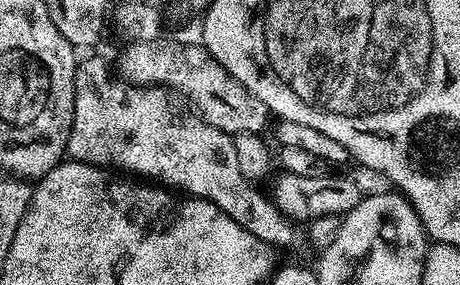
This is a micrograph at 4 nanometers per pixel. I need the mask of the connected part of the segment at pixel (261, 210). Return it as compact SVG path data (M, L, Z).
M95 54L92 56L92 58L87 58L78 63L75 68L75 107L73 108L73 128L69 132L69 140L67 141L67 154L70 155L74 161L77 162L84 162L85 164L89 164L90 166L98 166L100 168L110 168L112 171L115 172L123 172L123 169L132 170L132 175L138 176L140 179L143 180L150 180L152 183L155 184L162 184L164 187L170 188L172 191L175 192L182 192L184 195L190 196L192 198L204 198L205 200L209 200L213 204L217 204L217 208L221 208L221 212L225 212L225 216L229 216L233 220L237 220L237 224L241 224L241 228L245 228L245 232L253 232L253 236L257 236L257 240L261 240L269 247L272 248L278 248L278 246L292 246L295 250L303 250L308 249L309 246L309 234L306 229L298 230L296 219L291 218L290 215L288 215L286 212L283 211L277 203L274 202L270 197L267 198L265 195L262 194L261 191L258 190L256 183L252 181L252 179L249 179L245 176L245 172L241 172L241 164L237 164L237 148L235 147L235 139L232 137L232 135L227 134L224 132L221 128L213 128L213 124L209 124L205 121L204 118L199 115L198 110L194 109L188 101L188 99L184 98L183 95L179 94L178 91L172 90L170 86L164 85L164 84L136 84L134 81L128 80L126 77L118 76L119 78L114 78L113 75L110 74L109 71L107 71L107 62L105 59L102 58L101 55Z

